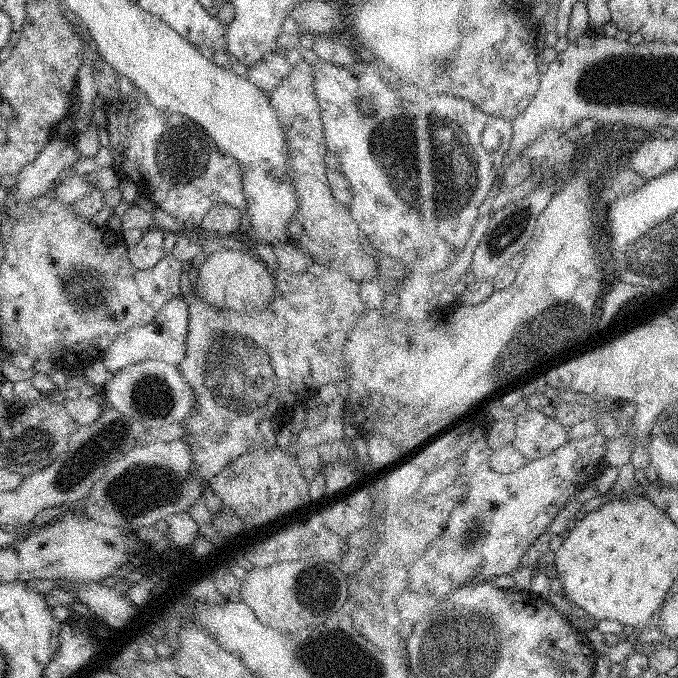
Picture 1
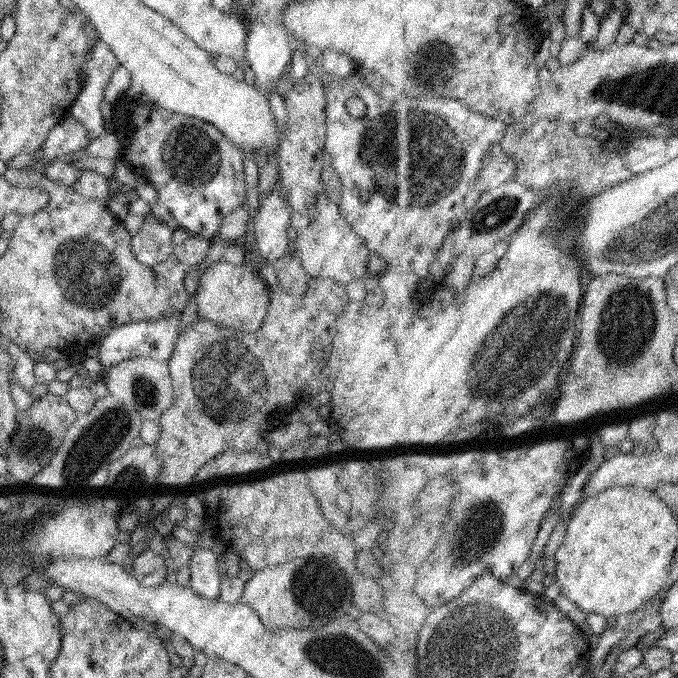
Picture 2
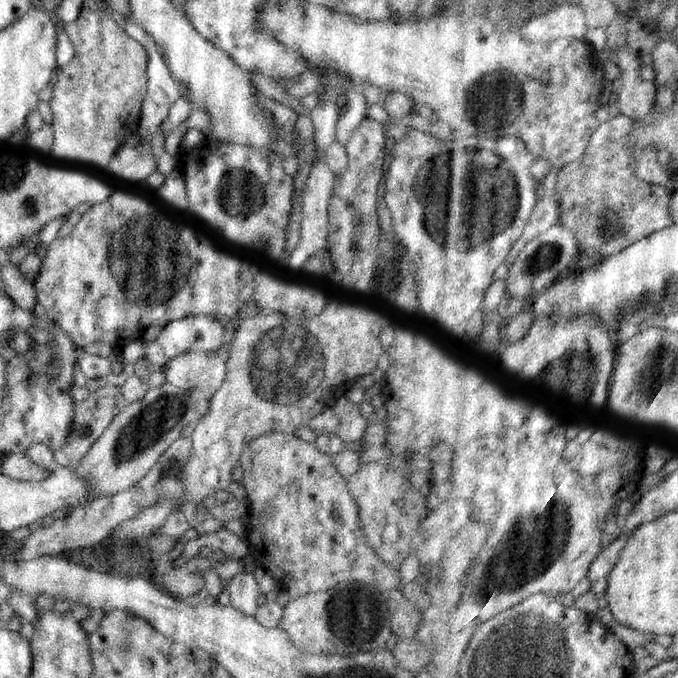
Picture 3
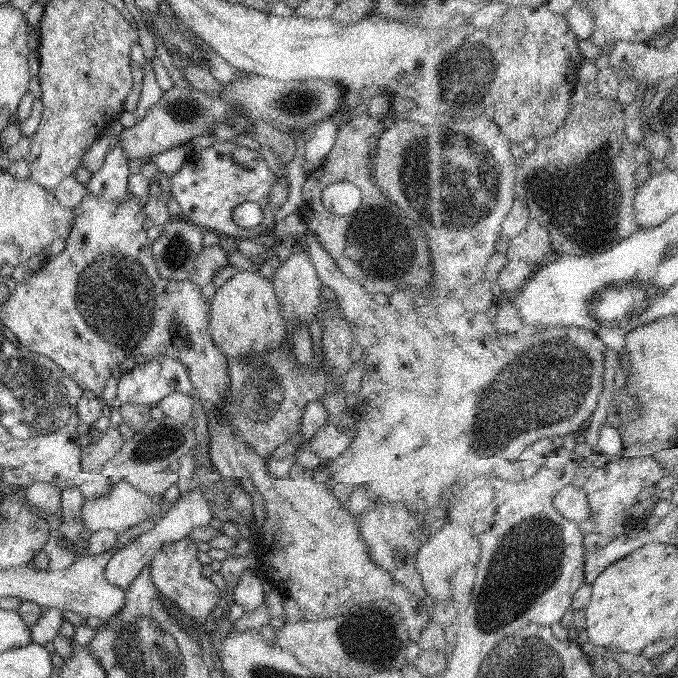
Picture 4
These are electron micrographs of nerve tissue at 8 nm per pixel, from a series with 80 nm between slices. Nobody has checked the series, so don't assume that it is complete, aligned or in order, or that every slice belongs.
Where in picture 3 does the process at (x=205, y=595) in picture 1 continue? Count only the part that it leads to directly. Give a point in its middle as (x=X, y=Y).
(x=242, y=589)

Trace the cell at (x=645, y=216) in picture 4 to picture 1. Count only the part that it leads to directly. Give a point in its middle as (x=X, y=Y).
(x=653, y=157)

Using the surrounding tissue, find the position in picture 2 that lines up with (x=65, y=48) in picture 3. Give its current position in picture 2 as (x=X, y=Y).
(x=7, y=23)

